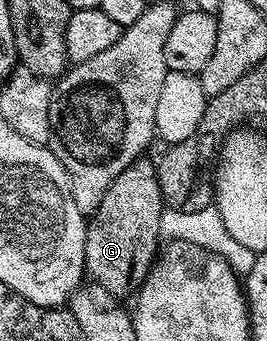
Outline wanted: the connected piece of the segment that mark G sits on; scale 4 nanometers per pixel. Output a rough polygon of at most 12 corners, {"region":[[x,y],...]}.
{"region":[[155,160],[108,185],[86,224],[86,275],[131,298],[164,239]]}

